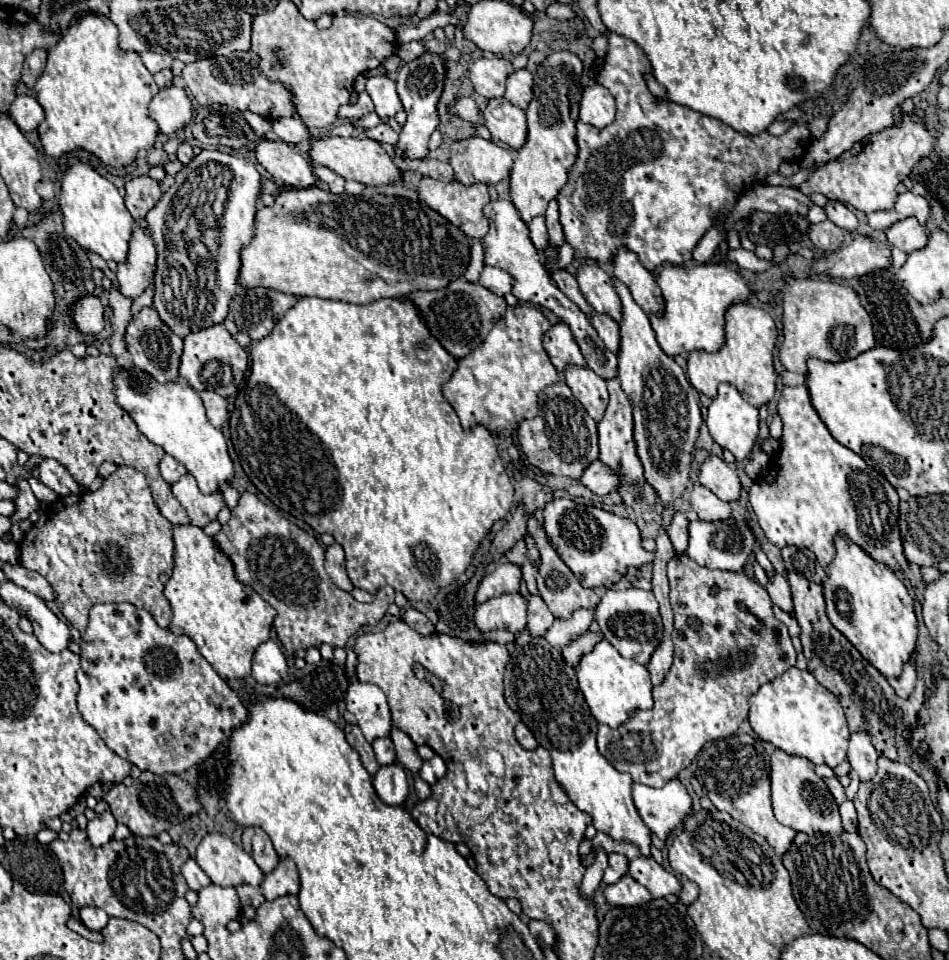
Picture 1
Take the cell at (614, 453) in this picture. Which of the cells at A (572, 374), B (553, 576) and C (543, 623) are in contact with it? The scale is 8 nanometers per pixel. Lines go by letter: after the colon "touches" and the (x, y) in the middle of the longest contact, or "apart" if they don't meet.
A: touches (608, 401)
B: apart
C: apart

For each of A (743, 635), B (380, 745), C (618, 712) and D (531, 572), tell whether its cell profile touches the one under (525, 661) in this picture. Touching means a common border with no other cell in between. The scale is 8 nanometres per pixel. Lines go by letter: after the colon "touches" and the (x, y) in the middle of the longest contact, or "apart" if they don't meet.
A: touches (607, 759)
B: apart
C: touches (584, 698)
D: apart

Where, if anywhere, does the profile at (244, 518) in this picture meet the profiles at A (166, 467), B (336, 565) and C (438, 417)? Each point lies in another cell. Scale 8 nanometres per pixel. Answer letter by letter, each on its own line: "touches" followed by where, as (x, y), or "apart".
A: apart
B: touches (330, 576)
C: touches (385, 585)

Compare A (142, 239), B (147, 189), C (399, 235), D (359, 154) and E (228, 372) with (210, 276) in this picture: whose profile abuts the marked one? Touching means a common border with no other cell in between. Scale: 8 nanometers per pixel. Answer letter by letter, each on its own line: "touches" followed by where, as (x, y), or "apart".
A: touches (155, 250)
B: touches (151, 208)
C: touches (247, 245)
D: apart
E: touches (203, 329)

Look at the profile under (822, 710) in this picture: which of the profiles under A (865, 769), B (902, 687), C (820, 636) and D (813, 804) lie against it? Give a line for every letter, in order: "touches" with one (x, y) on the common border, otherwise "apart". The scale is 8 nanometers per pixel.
A: touches (848, 744)
B: apart
C: touches (834, 695)
D: touches (794, 754)

